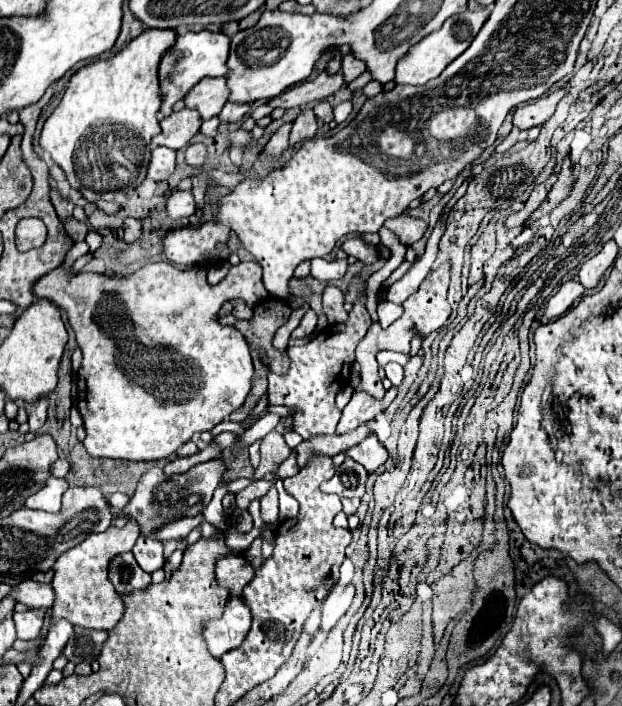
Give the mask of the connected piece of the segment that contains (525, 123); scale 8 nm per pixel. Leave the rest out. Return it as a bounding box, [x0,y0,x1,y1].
[513,86,569,130]

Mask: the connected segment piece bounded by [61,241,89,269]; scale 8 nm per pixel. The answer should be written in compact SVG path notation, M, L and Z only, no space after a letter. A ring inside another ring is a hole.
M86 241L75 243L72 248L67 252L66 257L62 263L64 269L69 269L74 264L75 260L89 252L89 245Z

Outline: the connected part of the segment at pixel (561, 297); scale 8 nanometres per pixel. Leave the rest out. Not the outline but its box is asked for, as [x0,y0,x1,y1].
[545,282,585,320]

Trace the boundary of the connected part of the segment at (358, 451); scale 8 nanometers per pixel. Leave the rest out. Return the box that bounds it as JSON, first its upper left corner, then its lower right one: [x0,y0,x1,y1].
[345,434,387,472]

